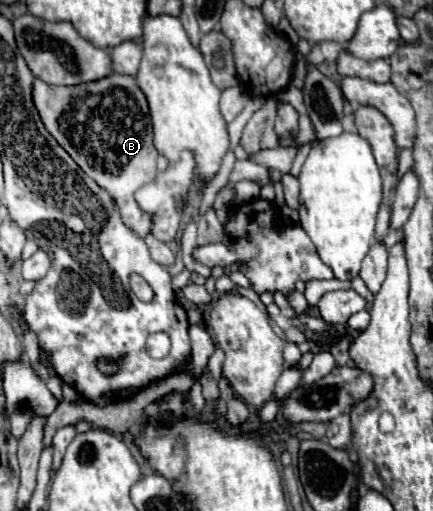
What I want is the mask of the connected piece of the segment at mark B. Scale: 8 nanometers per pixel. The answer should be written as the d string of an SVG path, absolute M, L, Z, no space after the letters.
M111 74L103 80L79 86L47 86L35 78L33 102L45 128L65 148L65 152L105 188L115 200L123 222L141 238L151 232L153 220L139 208L133 194L155 180L157 150L153 146L153 128L145 94L133 76Z

